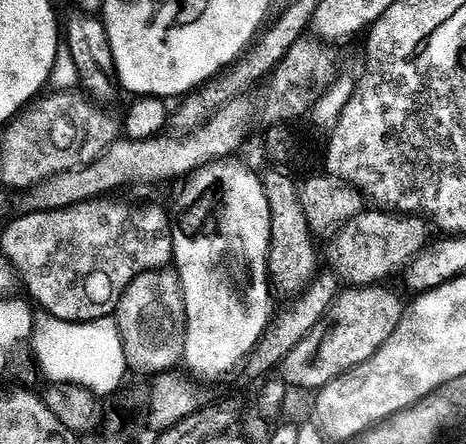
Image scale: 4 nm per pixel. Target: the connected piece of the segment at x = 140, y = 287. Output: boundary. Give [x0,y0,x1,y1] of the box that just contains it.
[114,268,184,374]

